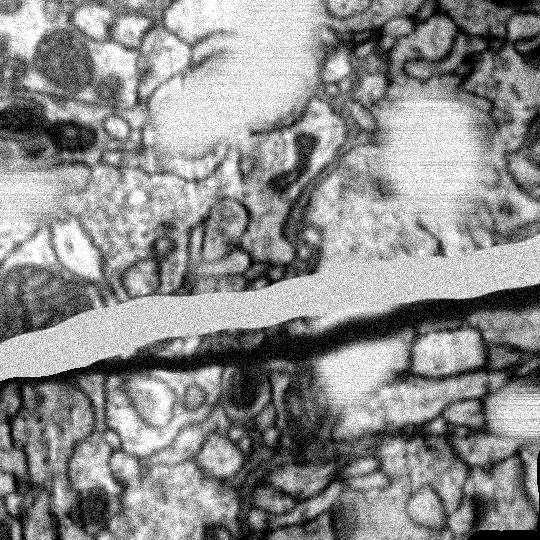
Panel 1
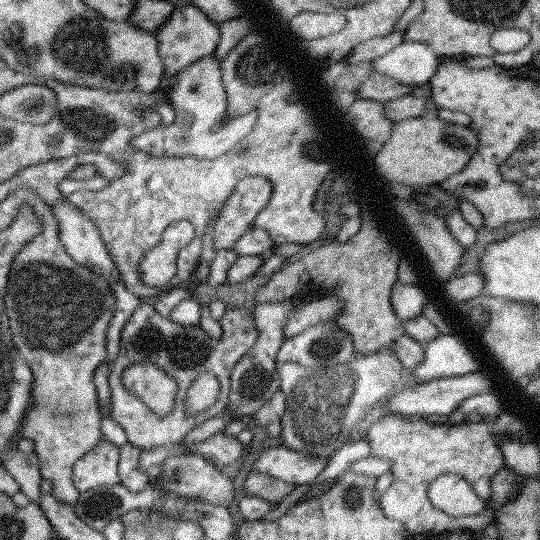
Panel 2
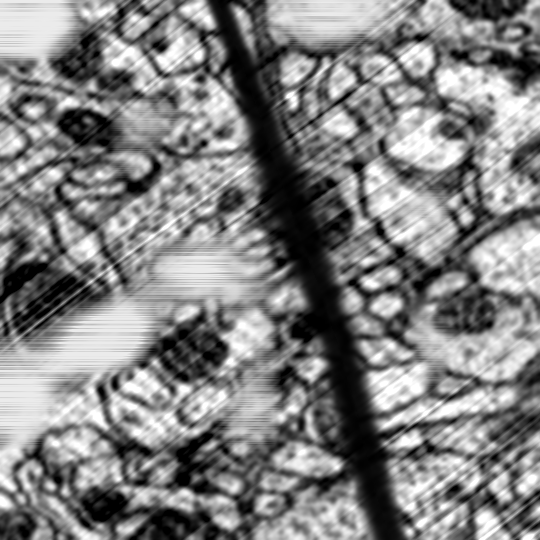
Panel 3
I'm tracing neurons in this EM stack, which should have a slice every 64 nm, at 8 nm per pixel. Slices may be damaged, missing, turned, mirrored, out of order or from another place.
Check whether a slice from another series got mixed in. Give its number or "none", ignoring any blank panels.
none

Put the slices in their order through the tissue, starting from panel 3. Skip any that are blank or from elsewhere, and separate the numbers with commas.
3, 2, 1

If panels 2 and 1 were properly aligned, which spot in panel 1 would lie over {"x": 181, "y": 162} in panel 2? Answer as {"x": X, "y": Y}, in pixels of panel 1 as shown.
{"x": 166, "y": 180}

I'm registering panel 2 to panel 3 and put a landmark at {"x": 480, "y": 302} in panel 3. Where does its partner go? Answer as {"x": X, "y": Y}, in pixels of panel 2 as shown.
{"x": 480, "y": 310}

